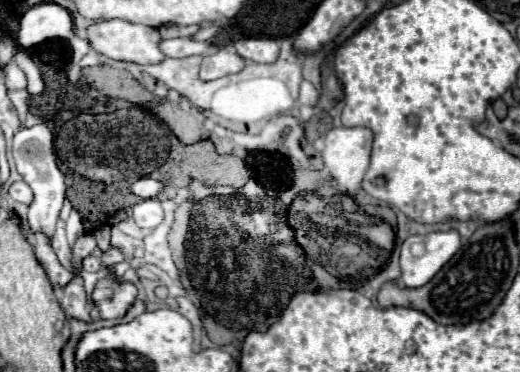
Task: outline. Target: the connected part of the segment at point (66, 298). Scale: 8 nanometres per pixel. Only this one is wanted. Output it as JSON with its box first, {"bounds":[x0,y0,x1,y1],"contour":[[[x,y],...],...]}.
{"bounds":[58,277,92,319],"contour":[[[74,277],[62,295],[58,295],[58,301],[64,309],[64,313],[68,317],[78,317],[78,319],[90,319],[90,311],[92,311],[92,305],[86,303],[86,293],[84,293],[84,287],[82,287],[82,279],[80,277]]]}

